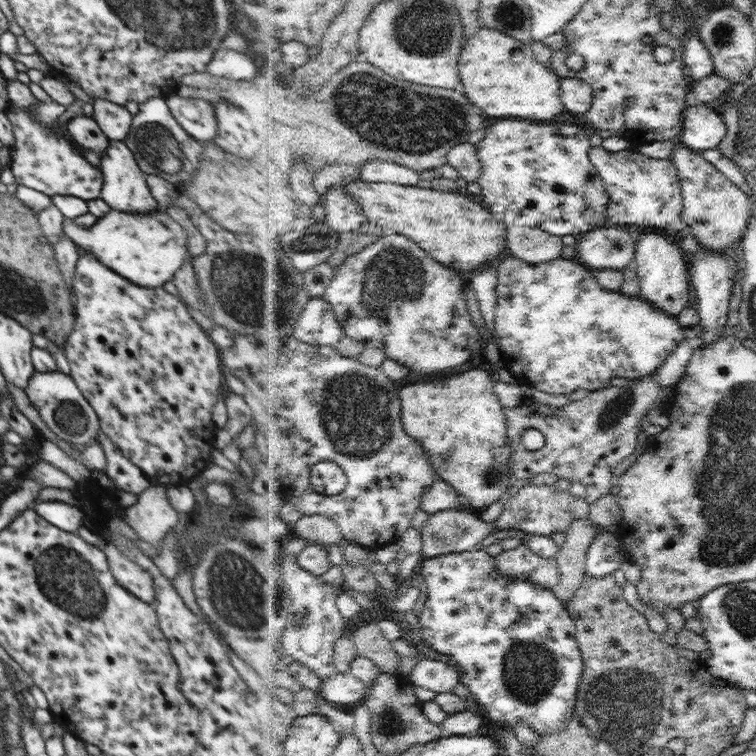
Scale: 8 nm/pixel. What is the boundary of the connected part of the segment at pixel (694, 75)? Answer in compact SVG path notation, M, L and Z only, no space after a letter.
M702 35L686 39L684 58L693 82L702 81L715 70L712 55L710 55L708 45L704 43Z

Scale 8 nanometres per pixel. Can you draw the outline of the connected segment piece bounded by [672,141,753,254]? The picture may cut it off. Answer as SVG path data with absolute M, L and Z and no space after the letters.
M677 141L672 159L680 170L680 180L685 196L683 220L688 223L692 236L708 249L730 254L730 247L742 241L748 219L751 217L752 200L738 186L714 167L699 151Z

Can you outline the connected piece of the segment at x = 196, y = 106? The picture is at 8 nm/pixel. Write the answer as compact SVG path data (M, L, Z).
M176 92L165 99L172 116L193 139L202 142L217 135L218 122L212 102L181 97Z

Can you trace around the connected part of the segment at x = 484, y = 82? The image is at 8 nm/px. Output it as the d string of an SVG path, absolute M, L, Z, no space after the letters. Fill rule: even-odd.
M484 26L474 33L462 52L460 70L464 76L464 84L466 84L466 94L472 98L472 102L476 106L484 108L484 112L488 116L532 118L532 120L536 118L536 120L546 120L547 122L554 120L555 122L558 119L558 114L567 109L567 105L563 101L563 78L558 73L554 73L548 66L542 66L534 54L534 50L523 40L518 40L502 30ZM518 54L522 56L522 60L516 60Z

